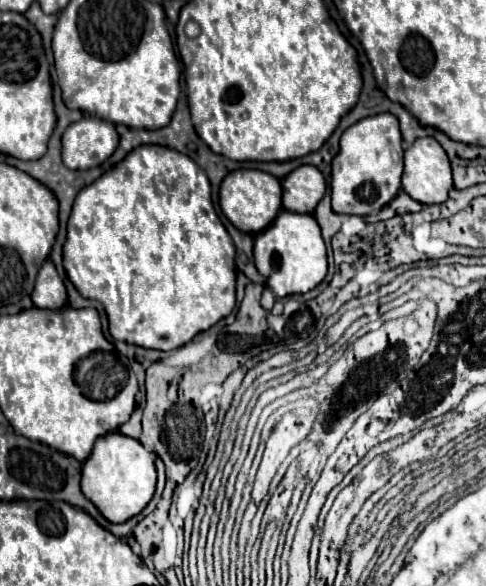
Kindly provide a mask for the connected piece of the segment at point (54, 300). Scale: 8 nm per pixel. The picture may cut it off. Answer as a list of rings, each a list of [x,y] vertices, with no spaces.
[[[49,259],[39,269],[37,283],[35,283],[31,297],[33,297],[35,307],[39,307],[39,309],[61,309],[67,303],[65,285],[63,285],[61,277],[57,275],[55,265]]]

